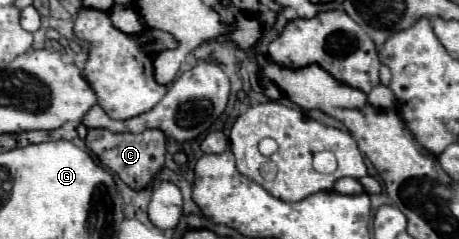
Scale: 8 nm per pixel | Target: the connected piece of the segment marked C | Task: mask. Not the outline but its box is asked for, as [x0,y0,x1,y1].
[86,128,166,190]

